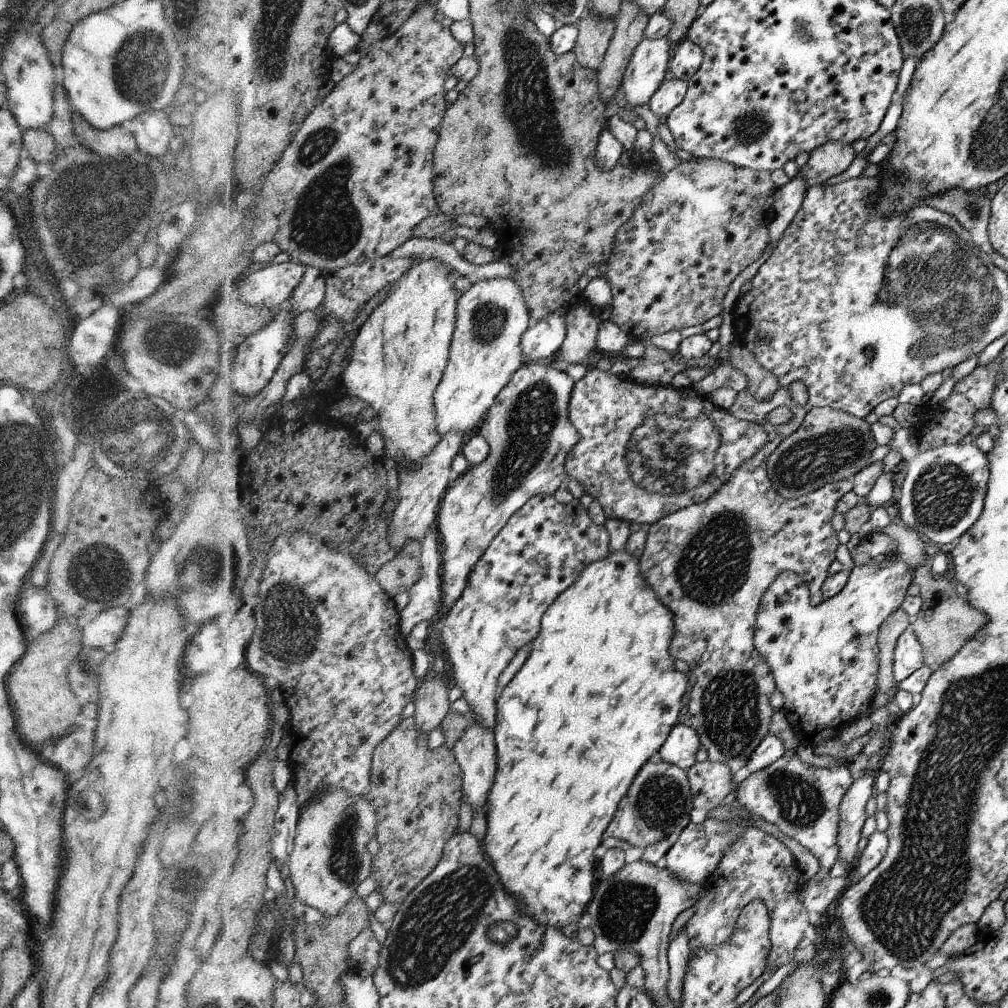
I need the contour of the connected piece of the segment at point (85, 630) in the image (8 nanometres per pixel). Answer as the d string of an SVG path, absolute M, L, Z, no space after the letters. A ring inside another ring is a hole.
M128 605L109 608L99 612L82 629L82 644L85 649L110 649L120 640L126 620L128 620Z

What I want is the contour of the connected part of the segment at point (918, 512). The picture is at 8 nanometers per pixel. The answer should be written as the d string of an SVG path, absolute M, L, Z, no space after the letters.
M972 442L916 452L906 460L908 471L900 498L894 500L900 518L923 540L947 550L982 514L989 480L988 456Z

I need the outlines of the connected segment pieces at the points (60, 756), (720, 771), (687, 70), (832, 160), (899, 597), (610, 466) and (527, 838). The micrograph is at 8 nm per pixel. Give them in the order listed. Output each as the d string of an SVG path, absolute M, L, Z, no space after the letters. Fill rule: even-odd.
M77 727L57 741L48 762L66 774L82 770L94 756L95 731Z
M697 762L689 772L694 808L708 812L722 805L734 790L732 772L724 763Z
M684 38L676 45L670 72L674 78L689 81L700 70L704 62L704 50L694 41Z
M830 141L809 153L808 162L799 168L799 173L809 189L844 172L855 158L851 144Z
M894 559L877 560L870 564L854 565L851 569L849 580L846 586L836 595L828 600L822 601L816 606L812 606L808 599L807 582L803 580L794 571L782 571L780 578L774 580L774 588L770 588L770 592L766 592L766 600L762 600L762 616L757 616L758 620L758 636L754 636L754 640L758 640L758 648L762 648L762 657L769 662L770 669L773 670L773 676L777 678L777 687L782 692L784 704L781 711L784 712L796 738L803 746L815 748L818 744L833 740L839 737L844 728L856 722L868 710L870 703L876 695L876 680L878 674L878 632L882 622L894 614L901 608L901 604L908 598L908 587L913 583L913 569L908 568L904 562L895 562Z
M598 369L589 370L583 378L578 381L578 388L574 388L574 400L570 400L569 419L574 420L574 428L581 433L581 440L577 446L570 451L570 464L565 464L565 472L568 478L574 478L582 484L585 494L592 499L596 498L602 506L604 514L608 519L625 520L626 522L636 522L642 526L651 527L652 524L660 522L666 516L680 512L683 508L690 508L695 504L702 504L714 496L721 486L728 482L728 478L732 478L732 474L752 456L756 456L756 452L768 442L768 434L765 428L760 424L738 420L734 418L727 410L716 408L709 396L702 395L698 399L687 399L682 392L678 392L678 388L671 384L666 386L650 386L647 384L638 384L638 381L630 379L626 375L614 376L610 371L602 372Z
M627 550L610 553L606 560L600 559L585 568L577 582L566 588L564 594L552 604L542 619L541 634L530 644L534 648L534 656L528 658L520 674L504 688L497 699L497 726L493 730L496 734L498 770L492 794L489 795L489 808L485 811L487 832L481 847L485 856L494 860L494 868L498 868L496 871L506 892L516 898L521 912L534 918L538 924L562 930L562 926L568 924L572 916L580 918L584 914L586 904L593 900L592 892L596 892L592 872L594 850L602 842L602 834L612 822L616 809L620 808L621 800L625 798L640 768L648 762L652 754L661 750L673 728L677 726L682 696L686 692L686 678L680 671L674 670L674 662L668 652L668 644L671 644L674 638L674 623L673 612L658 600L657 593L648 586L645 576L642 576L641 561L636 560Z

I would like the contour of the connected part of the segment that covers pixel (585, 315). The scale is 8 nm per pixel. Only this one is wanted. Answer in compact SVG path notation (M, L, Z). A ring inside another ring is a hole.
M590 303L578 306L566 317L566 340L557 358L569 363L582 363L597 348L598 326L601 323L594 306Z

